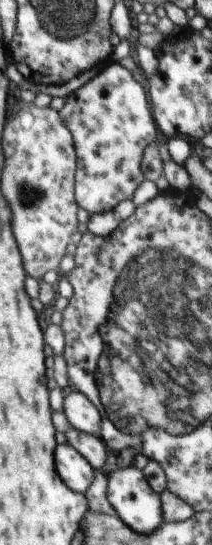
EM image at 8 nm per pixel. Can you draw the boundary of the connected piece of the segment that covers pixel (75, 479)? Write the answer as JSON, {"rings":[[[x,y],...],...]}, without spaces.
{"rings":[[[68,442],[57,446],[55,466],[57,474],[71,490],[83,494],[87,492],[93,482],[95,469]]]}

